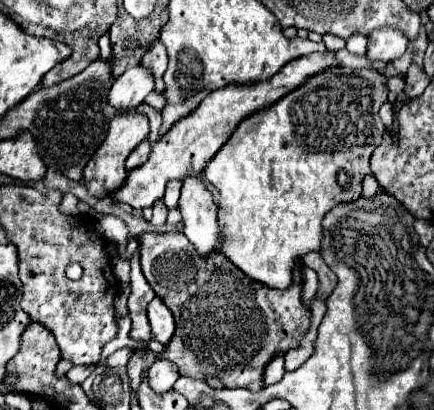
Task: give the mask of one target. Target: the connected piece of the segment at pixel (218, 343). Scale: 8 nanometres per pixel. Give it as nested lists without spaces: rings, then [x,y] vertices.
[[[151,232],[137,240],[143,274],[175,318],[175,334],[157,358],[177,364],[181,376],[203,382],[217,378],[225,388],[263,390],[267,364],[279,352],[299,348],[311,326],[311,310],[301,302],[301,266],[295,266],[289,288],[275,290],[255,282],[229,262],[221,252],[221,242],[207,260],[201,260],[183,232]]]

